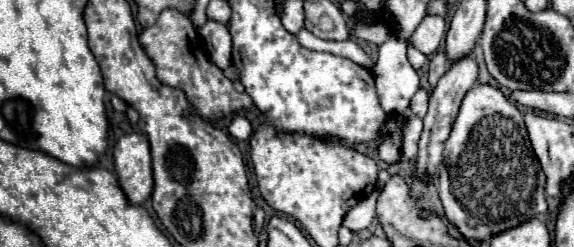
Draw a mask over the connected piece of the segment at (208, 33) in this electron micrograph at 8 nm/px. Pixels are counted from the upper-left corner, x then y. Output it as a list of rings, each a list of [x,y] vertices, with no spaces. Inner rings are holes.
[[[208,20],[202,28],[198,28],[198,34],[202,36],[210,60],[220,68],[226,70],[230,66],[232,58],[232,36],[228,28],[220,22]]]

